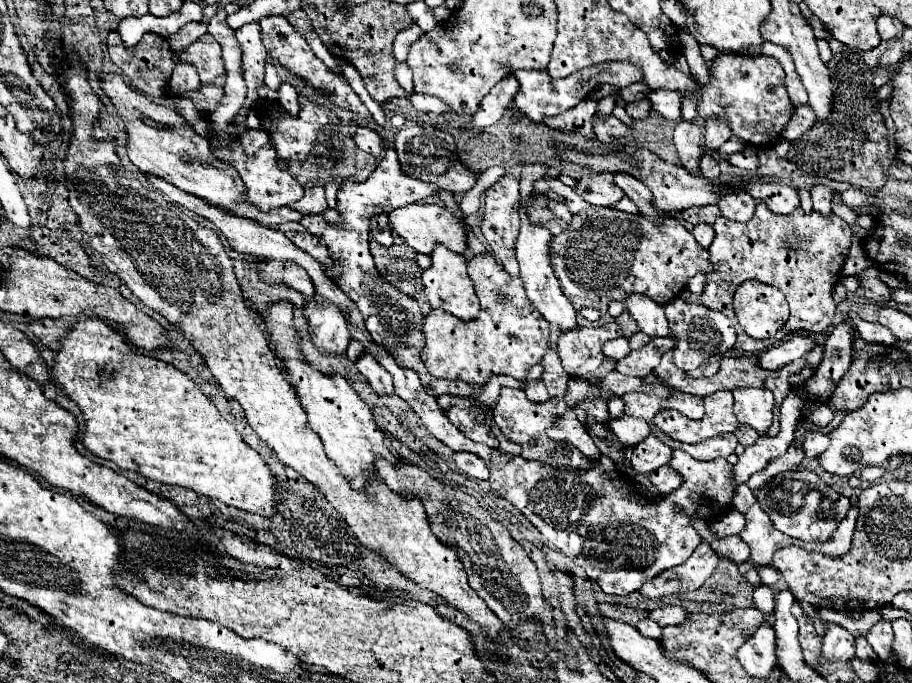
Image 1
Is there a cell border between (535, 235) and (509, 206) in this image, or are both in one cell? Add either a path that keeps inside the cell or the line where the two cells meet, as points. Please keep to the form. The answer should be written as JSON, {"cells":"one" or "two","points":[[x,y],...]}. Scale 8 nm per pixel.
{"cells":"two","points":[[519,277],[520,265],[518,264],[518,260],[515,255],[515,246],[516,240],[518,239],[518,234],[520,234],[520,203]]}

